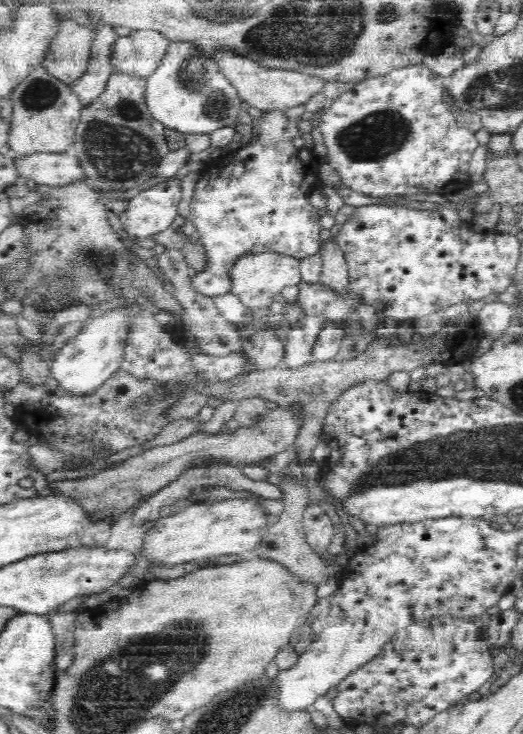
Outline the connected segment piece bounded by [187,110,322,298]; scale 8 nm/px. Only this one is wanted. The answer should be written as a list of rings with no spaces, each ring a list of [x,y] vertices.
[[[281,110],[263,111],[261,117],[252,119],[251,125],[251,143],[236,150],[234,156],[230,156],[230,162],[222,164],[220,168],[216,166],[203,170],[189,204],[189,219],[203,244],[205,261],[197,269],[190,268],[187,281],[194,293],[210,298],[231,292],[233,278],[230,277],[230,270],[242,255],[250,253],[257,244],[294,255],[298,260],[316,253],[321,244],[322,227],[317,219],[321,212],[312,206],[309,196],[319,180],[316,170],[322,161],[312,160],[306,148],[293,144],[294,138],[300,134],[296,120],[284,118]]]

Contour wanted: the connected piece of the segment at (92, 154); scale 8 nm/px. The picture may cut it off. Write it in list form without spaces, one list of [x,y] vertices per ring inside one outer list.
[[[118,65],[110,73],[102,94],[95,96],[82,107],[73,144],[78,150],[77,159],[82,170],[88,175],[91,187],[99,191],[126,192],[132,188],[145,188],[158,179],[158,166],[170,152],[166,141],[166,125],[154,118],[145,99],[147,76],[136,75],[120,69]]]

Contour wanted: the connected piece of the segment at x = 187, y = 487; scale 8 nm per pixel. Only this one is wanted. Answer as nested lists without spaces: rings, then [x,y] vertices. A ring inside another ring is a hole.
[[[210,456],[210,458],[202,458],[193,465],[184,467],[179,473],[176,480],[172,480],[170,484],[164,486],[164,488],[158,490],[156,494],[153,494],[146,502],[144,502],[137,510],[132,514],[132,520],[134,524],[142,526],[146,522],[149,526],[156,522],[157,518],[161,518],[159,515],[160,510],[164,506],[172,506],[177,500],[183,499],[187,494],[198,487],[219,487],[226,488],[232,491],[248,491],[257,495],[258,497],[266,499],[278,500],[282,498],[282,493],[278,491],[278,487],[274,484],[262,480],[250,480],[248,476],[244,475],[242,471],[242,465],[232,464],[223,460],[223,458],[217,458],[217,456]]]

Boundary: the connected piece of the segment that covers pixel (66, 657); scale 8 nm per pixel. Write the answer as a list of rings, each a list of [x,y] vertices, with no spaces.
[[[54,611],[48,615],[56,641],[55,665],[62,670],[72,662],[72,643],[76,612]]]

